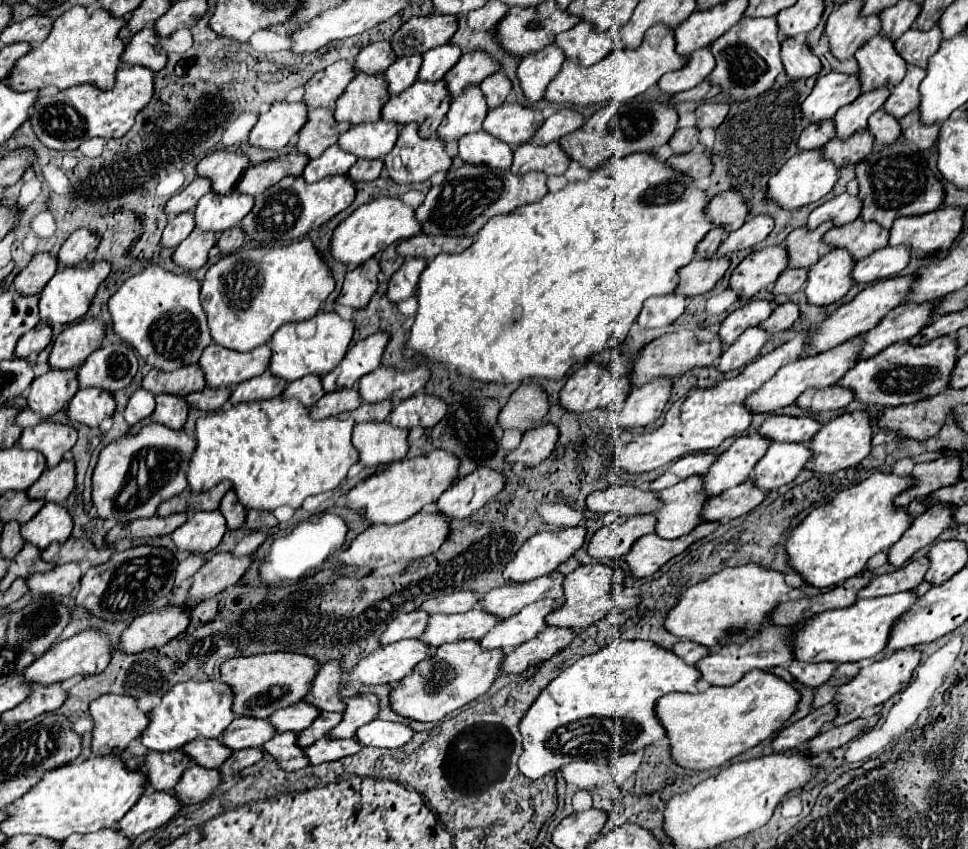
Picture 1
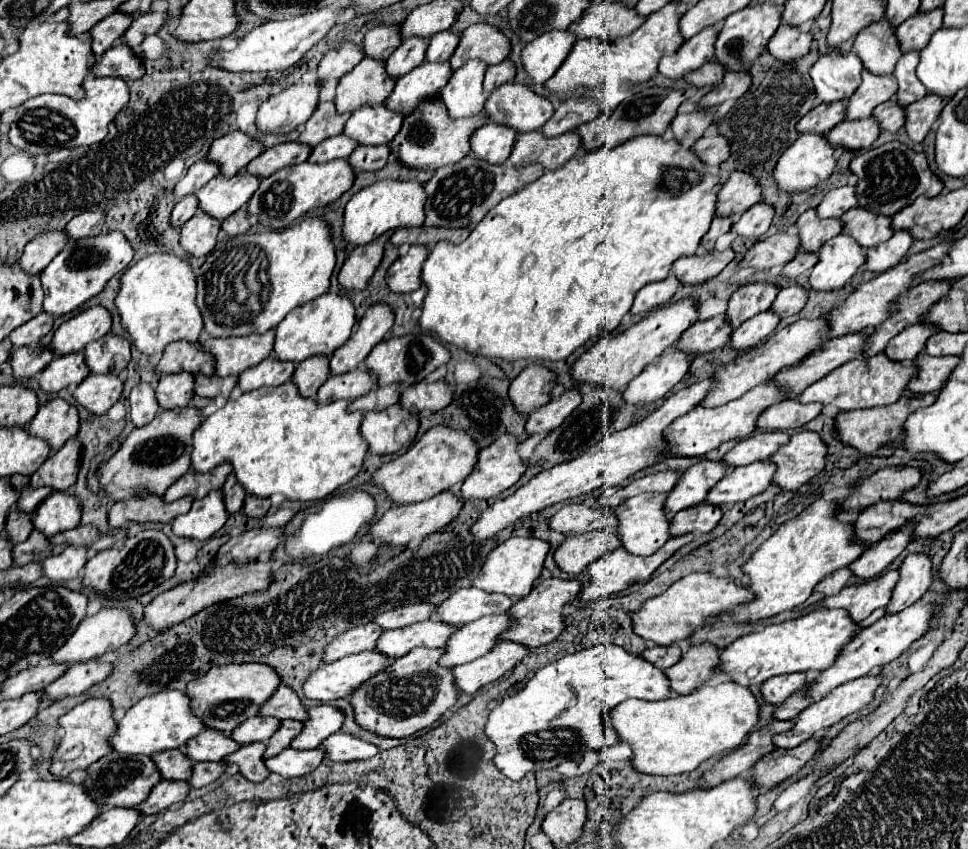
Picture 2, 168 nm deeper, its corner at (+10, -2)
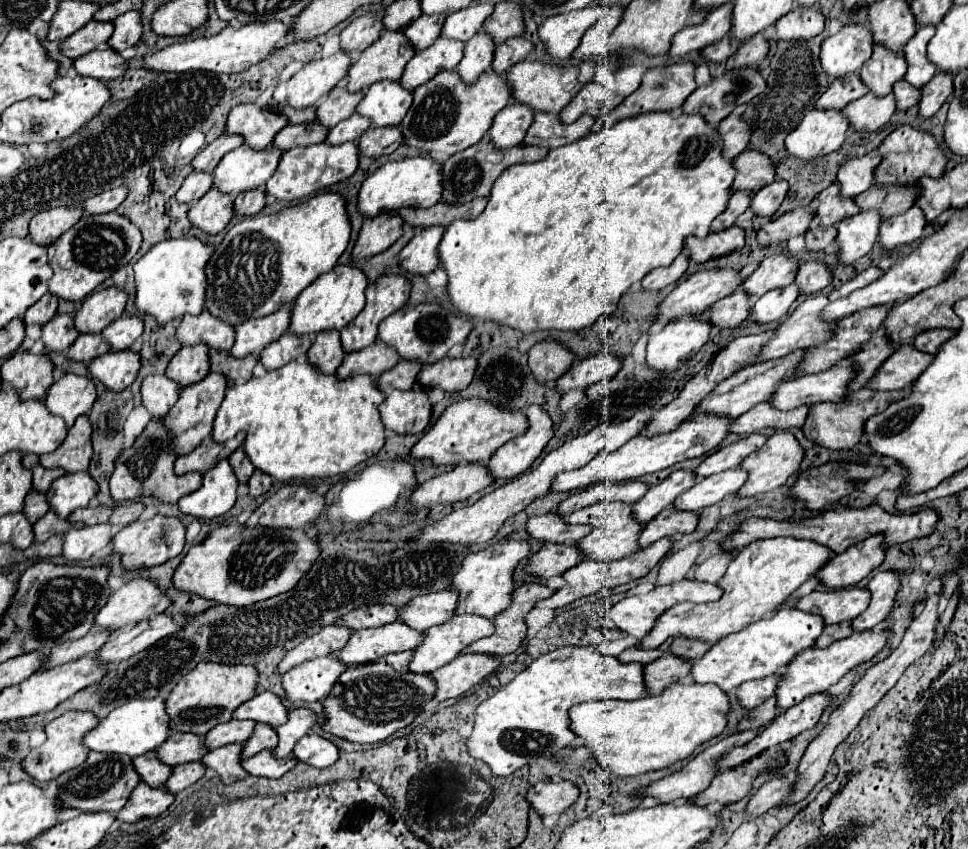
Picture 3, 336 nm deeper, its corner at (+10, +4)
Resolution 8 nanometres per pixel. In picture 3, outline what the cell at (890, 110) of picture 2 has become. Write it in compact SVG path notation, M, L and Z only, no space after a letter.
M902 79L894 85L892 93L896 97L896 109L898 111L906 111L906 109L918 105L918 101L920 101L920 89L912 89L912 85L904 83Z

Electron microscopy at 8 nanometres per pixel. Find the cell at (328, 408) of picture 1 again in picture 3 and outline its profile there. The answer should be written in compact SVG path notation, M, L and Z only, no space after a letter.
M378 341L372 343L368 349L350 353L344 357L342 365L336 371L338 379L350 379L356 375L370 375L380 377L388 369L392 369L398 363L396 349L388 349L386 345L380 345Z

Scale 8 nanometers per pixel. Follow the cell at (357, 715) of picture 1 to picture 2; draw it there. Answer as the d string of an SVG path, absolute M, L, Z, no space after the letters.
M318 705L318 707L308 709L308 721L304 721L304 731L300 731L296 739L292 739L290 747L292 749L318 749L320 743L328 735L340 731L342 719L344 715L336 707Z

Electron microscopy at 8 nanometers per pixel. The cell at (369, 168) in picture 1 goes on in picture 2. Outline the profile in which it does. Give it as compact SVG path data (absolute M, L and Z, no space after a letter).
M380 145L380 147L356 147L356 151L352 151L350 155L350 165L354 167L356 173L360 171L378 171L386 165L390 155L390 145Z

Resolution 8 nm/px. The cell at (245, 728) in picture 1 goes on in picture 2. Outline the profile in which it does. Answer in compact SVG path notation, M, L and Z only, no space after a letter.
M214 729L200 731L196 739L190 739L184 745L184 753L192 761L220 761L224 755L230 755L236 749L236 743L228 735Z

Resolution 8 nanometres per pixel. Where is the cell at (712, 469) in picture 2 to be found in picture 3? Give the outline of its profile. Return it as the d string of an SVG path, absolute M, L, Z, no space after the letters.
M678 469L678 471L670 473L662 483L652 485L638 503L634 503L636 521L642 521L642 525L652 521L662 509L670 507L676 501L676 497L680 493L684 493L686 489L690 489L694 483L696 483L694 471Z

